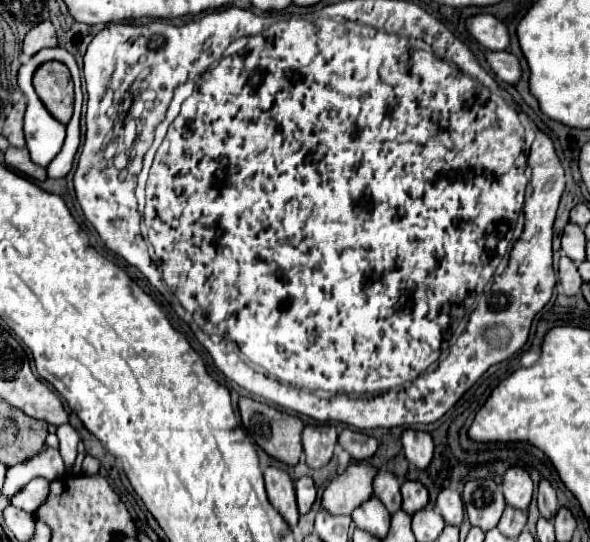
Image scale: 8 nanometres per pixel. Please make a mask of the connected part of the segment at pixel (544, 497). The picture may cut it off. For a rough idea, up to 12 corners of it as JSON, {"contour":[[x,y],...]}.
{"contour":[[540,481],[538,509],[544,519],[554,519],[548,503],[556,503],[556,491]]}

